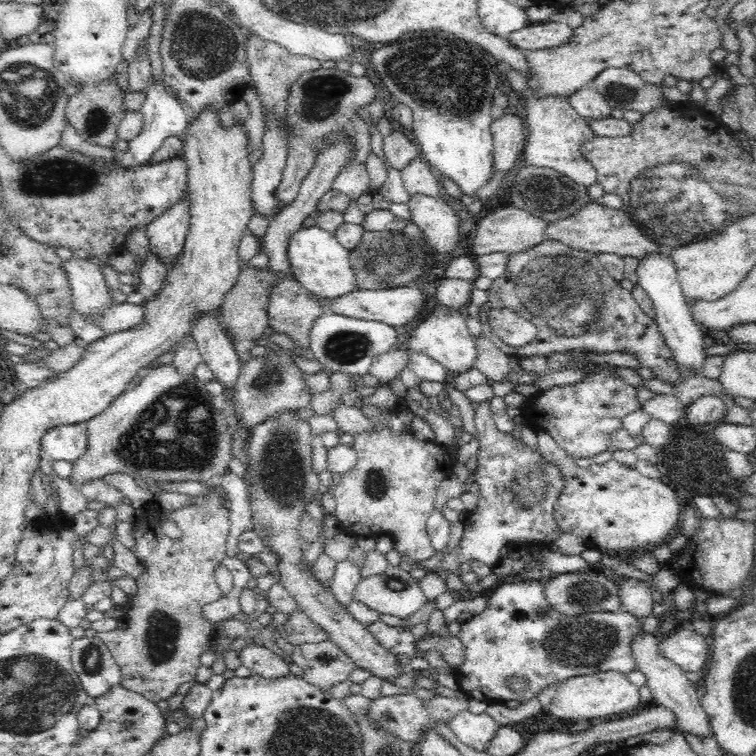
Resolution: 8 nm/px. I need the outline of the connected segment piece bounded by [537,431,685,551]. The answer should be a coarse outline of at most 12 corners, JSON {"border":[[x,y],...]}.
{"border":[[541,431],[562,469],[554,520],[593,548],[652,550],[685,505],[616,460],[580,468]]}

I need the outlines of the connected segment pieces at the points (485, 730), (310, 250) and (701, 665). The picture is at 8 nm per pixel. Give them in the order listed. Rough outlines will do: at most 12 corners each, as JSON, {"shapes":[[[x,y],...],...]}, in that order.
{"shapes":[[[466,710],[447,724],[478,752],[499,727],[488,714]],[[320,226],[287,253],[294,278],[324,299],[358,289],[349,250]],[[688,625],[660,638],[660,655],[684,672],[703,673],[709,638]]]}

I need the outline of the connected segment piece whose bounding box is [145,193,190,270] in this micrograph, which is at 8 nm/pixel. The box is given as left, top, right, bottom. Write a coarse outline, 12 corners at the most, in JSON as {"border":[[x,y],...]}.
{"border":[[184,193],[145,228],[150,249],[170,270],[189,231]]}

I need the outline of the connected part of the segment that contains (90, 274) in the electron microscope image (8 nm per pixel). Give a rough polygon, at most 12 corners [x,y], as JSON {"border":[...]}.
{"border":[[70,257],[73,308],[95,317],[113,302],[101,268]]}

